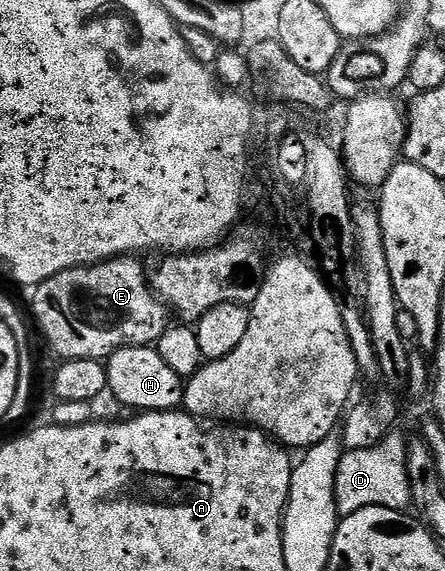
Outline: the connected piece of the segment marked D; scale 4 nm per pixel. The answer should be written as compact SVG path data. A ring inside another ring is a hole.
M388 433L380 443L361 451L345 450L336 470L336 509L341 516L358 513L367 507L385 507L404 511L412 503L411 485L408 481L408 443L400 435Z

